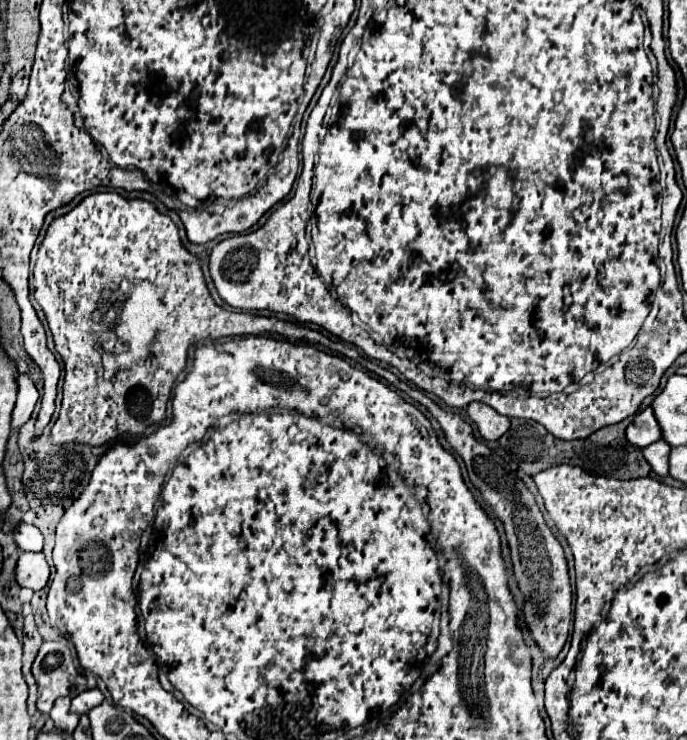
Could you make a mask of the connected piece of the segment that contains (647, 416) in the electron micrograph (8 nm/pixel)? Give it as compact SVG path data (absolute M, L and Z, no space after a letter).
M646 407L636 415L634 423L630 423L626 429L626 437L628 441L632 441L632 445L638 445L638 447L646 447L662 439L662 429L654 417L652 407Z

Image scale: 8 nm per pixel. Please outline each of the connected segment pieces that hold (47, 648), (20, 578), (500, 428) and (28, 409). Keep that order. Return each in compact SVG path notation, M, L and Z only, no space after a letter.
M48 641L40 647L32 673L38 685L36 707L40 713L50 713L58 697L76 697L78 693L92 689L88 687L88 677L74 667L68 645L60 641Z
M42 551L20 553L20 559L16 563L16 581L20 587L38 591L46 585L48 577L50 577L50 567L48 567Z
M470 403L468 405L468 417L476 423L480 435L488 441L496 441L500 439L508 427L510 427L510 419L500 415L498 411L494 411L492 407L488 407L486 403Z
M20 373L20 377L18 377L18 401L16 401L16 407L12 411L12 431L14 433L20 431L20 427L28 423L36 401L38 401L38 391L36 391L30 375Z

